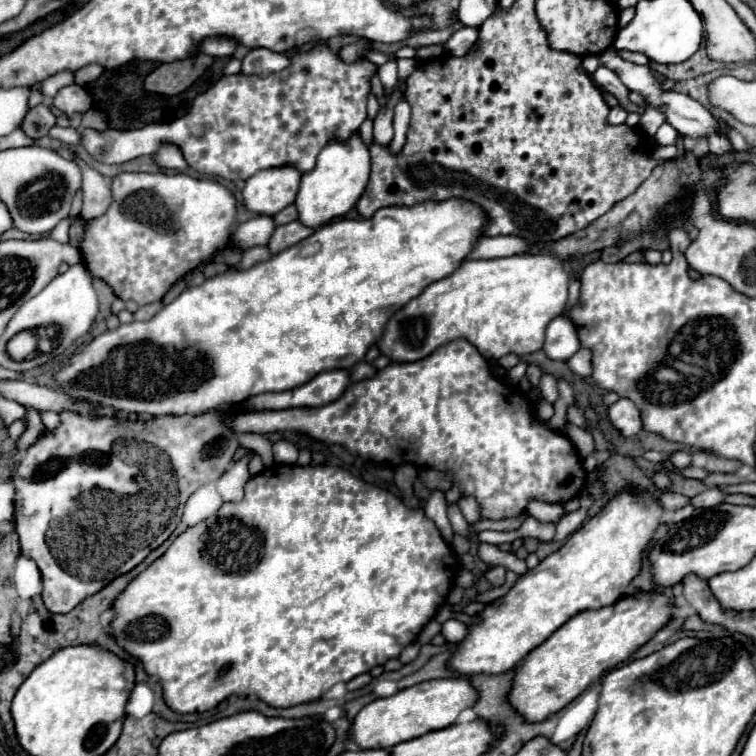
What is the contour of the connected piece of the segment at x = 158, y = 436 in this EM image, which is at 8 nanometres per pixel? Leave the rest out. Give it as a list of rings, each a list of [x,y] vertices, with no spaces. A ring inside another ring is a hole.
[[[69,411],[61,413],[61,425],[49,431],[49,435],[39,437],[39,441],[27,449],[13,469],[13,485],[17,491],[15,533],[19,535],[21,553],[33,559],[43,575],[45,607],[51,613],[69,613],[83,599],[109,585],[115,577],[137,567],[169,537],[169,533],[175,531],[181,519],[181,503],[185,503],[203,483],[215,481],[227,471],[237,447],[239,443],[235,433],[221,423],[221,415],[215,411],[181,417],[163,415],[153,417],[147,423],[121,421],[115,417],[83,417]],[[69,501],[73,501],[73,507],[69,507],[65,515],[51,513],[53,507],[65,507]]]

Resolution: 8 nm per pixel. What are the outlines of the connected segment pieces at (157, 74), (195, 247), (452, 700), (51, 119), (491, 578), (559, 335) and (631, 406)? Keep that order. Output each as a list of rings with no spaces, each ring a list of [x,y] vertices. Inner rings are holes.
[[[199,53],[197,57],[191,57],[185,61],[159,65],[153,73],[147,75],[145,89],[161,91],[161,95],[179,95],[189,85],[193,85],[211,63],[213,59],[209,55]]]
[[[121,173],[113,177],[111,189],[113,203],[109,211],[89,221],[83,241],[83,257],[85,265],[89,265],[89,273],[103,279],[123,301],[133,299],[137,305],[161,301],[181,277],[201,263],[211,261],[219,251],[225,251],[227,243],[229,247],[233,245],[231,233],[235,229],[237,199],[225,185],[213,179],[195,179],[185,173]]]
[[[449,677],[423,681],[391,697],[375,699],[373,703],[365,705],[353,721],[351,739],[355,739],[359,749],[393,749],[397,743],[453,725],[463,709],[473,707],[477,703],[477,695],[479,691],[469,683],[469,679]]]
[[[41,103],[33,109],[29,109],[29,115],[25,115],[21,129],[27,137],[39,139],[39,137],[45,137],[49,133],[49,129],[55,125],[55,121],[57,121],[57,117],[53,115],[53,111]]]
[[[503,566],[491,567],[485,573],[484,577],[488,580],[494,587],[500,587],[504,584],[505,575]]]
[[[557,317],[547,325],[543,351],[549,359],[567,361],[579,351],[579,347],[575,325],[567,317]]]
[[[619,399],[609,407],[609,419],[611,423],[625,435],[637,435],[641,431],[641,413],[637,411],[635,403],[631,399]]]

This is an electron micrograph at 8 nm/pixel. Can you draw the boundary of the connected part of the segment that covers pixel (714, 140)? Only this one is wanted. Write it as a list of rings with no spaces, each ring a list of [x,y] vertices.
[[[709,135],[707,143],[709,143],[709,151],[713,155],[723,155],[723,153],[727,153],[727,151],[733,149],[731,143],[729,143],[729,139],[725,135]]]

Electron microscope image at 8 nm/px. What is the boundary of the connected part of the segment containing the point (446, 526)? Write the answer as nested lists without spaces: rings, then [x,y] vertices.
[[[433,491],[427,505],[425,505],[425,513],[429,519],[435,521],[435,525],[439,527],[441,535],[451,541],[453,531],[451,531],[451,523],[447,519],[447,501],[445,501],[445,491]]]

